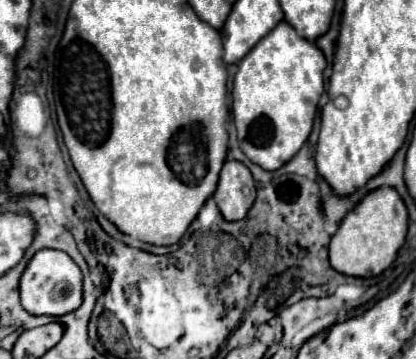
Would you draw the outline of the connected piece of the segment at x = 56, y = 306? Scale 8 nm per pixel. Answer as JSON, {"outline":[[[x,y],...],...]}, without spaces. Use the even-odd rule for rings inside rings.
{"outline":[[[39,250],[23,270],[19,290],[21,290],[21,304],[31,314],[49,314],[49,316],[63,316],[73,312],[81,306],[81,270],[79,266],[61,250]],[[35,294],[41,294],[43,302],[35,302]]]}

